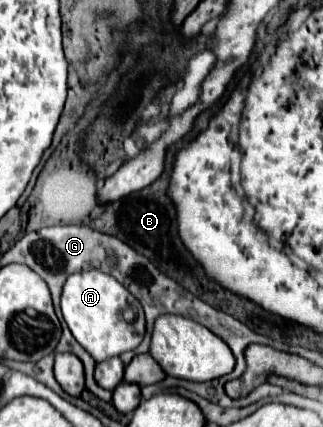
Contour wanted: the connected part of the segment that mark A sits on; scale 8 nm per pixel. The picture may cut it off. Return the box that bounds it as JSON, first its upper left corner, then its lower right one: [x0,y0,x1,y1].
[62,270,146,360]

